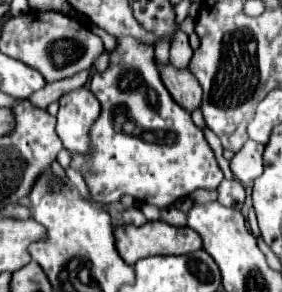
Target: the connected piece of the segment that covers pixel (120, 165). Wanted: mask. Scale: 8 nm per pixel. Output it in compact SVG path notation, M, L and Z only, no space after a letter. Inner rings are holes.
M132 37L118 39L118 49L110 55L110 67L104 73L92 75L90 83L92 93L102 105L102 113L90 129L92 155L72 155L70 165L84 175L92 201L106 205L118 201L122 195L132 195L140 203L168 207L180 197L190 195L198 187L216 189L220 185L224 175L204 139L204 133L194 125L190 113L172 99L172 95L160 81L158 67L154 63L154 51L148 49L148 45L142 45Z

